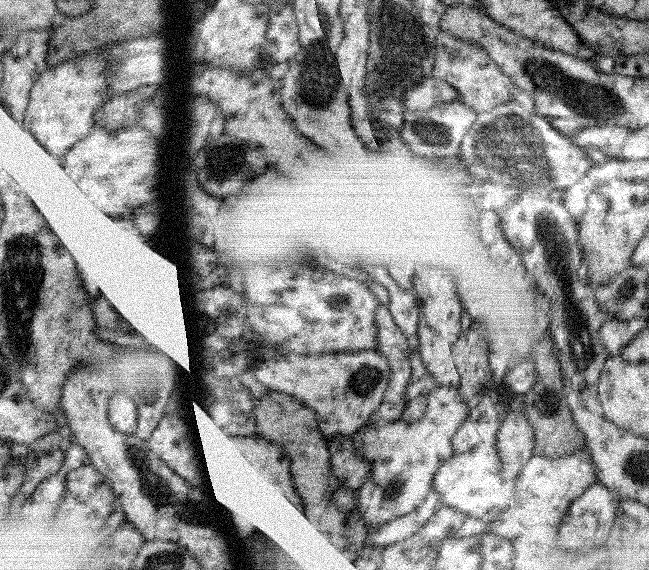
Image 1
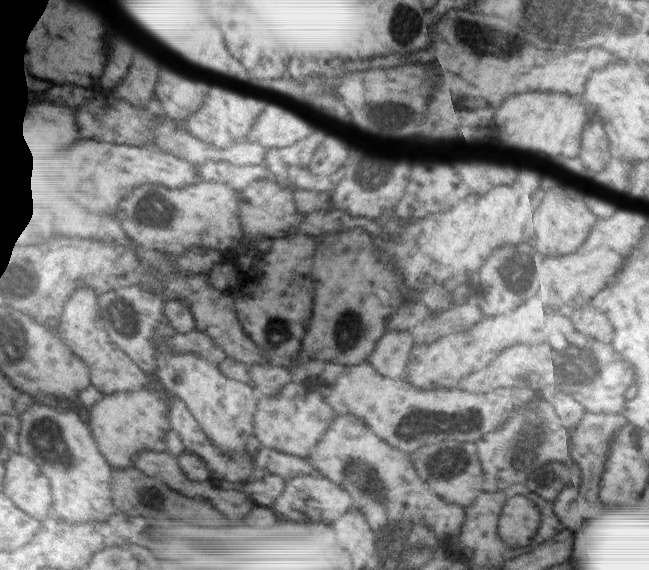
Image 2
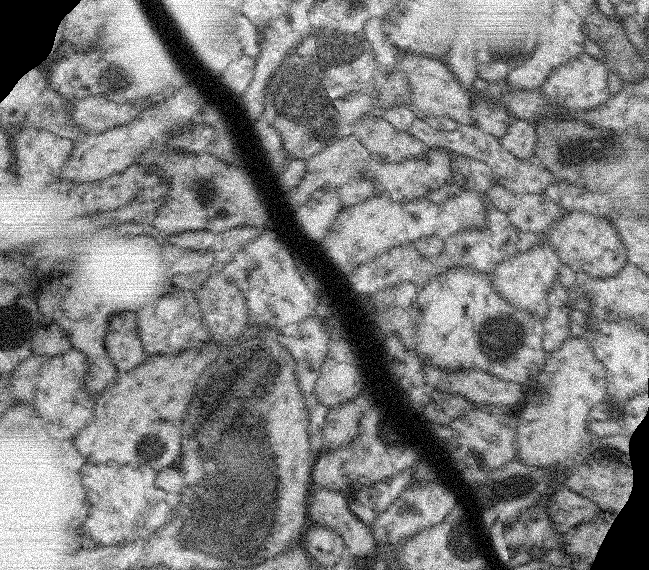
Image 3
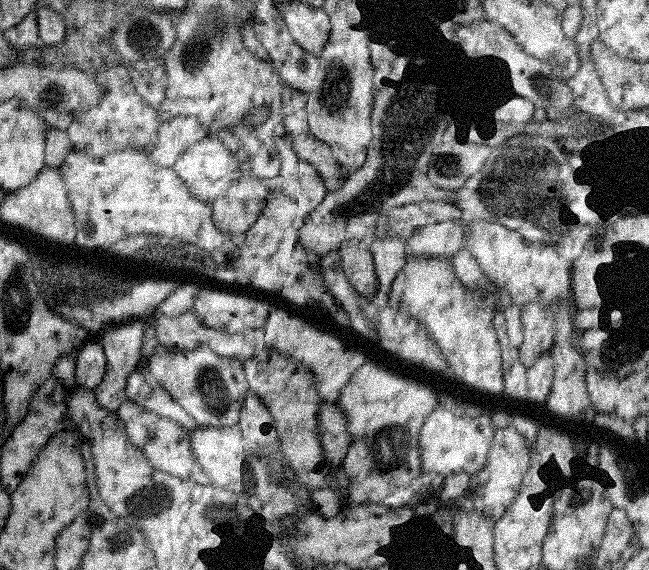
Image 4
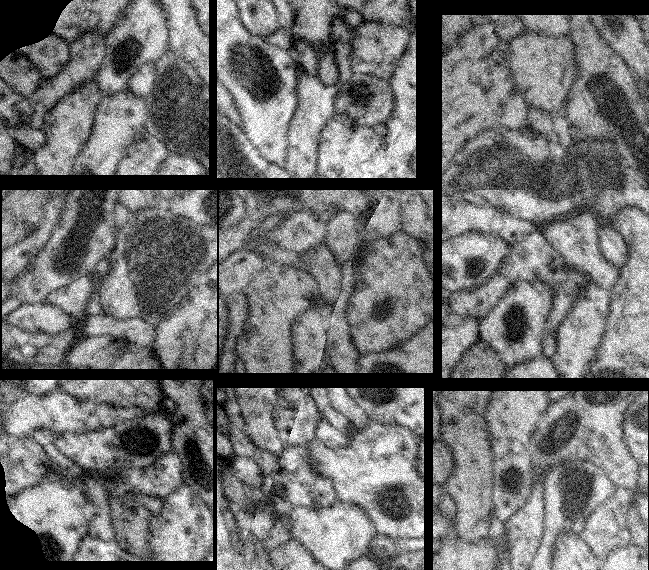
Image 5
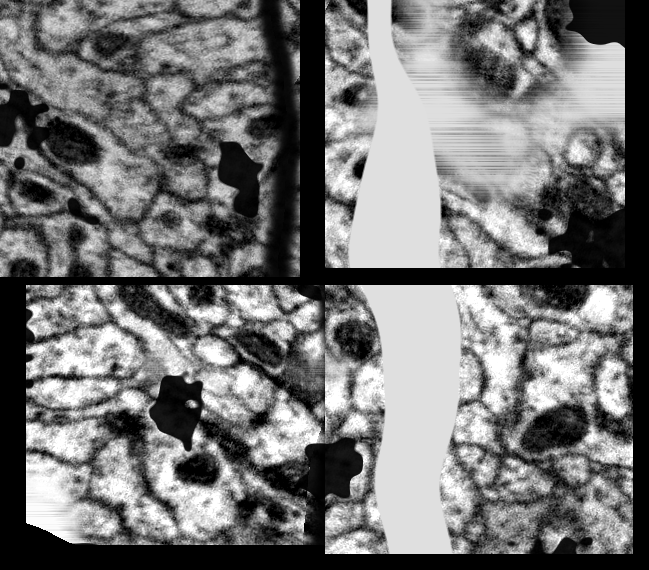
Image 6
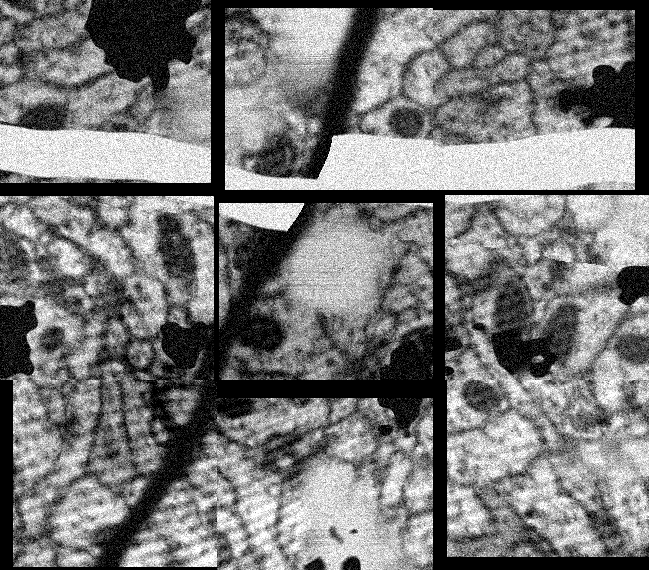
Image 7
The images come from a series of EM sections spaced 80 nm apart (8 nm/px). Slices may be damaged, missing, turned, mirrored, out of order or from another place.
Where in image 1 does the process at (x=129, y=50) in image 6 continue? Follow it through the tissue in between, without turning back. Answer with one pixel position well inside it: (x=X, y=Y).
(x=397, y=530)

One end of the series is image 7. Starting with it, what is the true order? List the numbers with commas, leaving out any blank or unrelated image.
7, 2, 6, 1, 5, 4, 3

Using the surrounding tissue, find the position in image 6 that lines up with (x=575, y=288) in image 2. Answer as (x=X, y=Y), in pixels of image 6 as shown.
(x=512, y=345)

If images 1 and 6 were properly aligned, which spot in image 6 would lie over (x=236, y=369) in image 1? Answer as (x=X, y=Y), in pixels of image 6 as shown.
(x=218, y=236)

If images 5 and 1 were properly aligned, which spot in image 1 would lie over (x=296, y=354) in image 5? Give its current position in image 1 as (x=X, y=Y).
(x=449, y=304)

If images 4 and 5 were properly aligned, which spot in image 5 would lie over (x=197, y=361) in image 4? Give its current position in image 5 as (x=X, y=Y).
(x=519, y=289)

